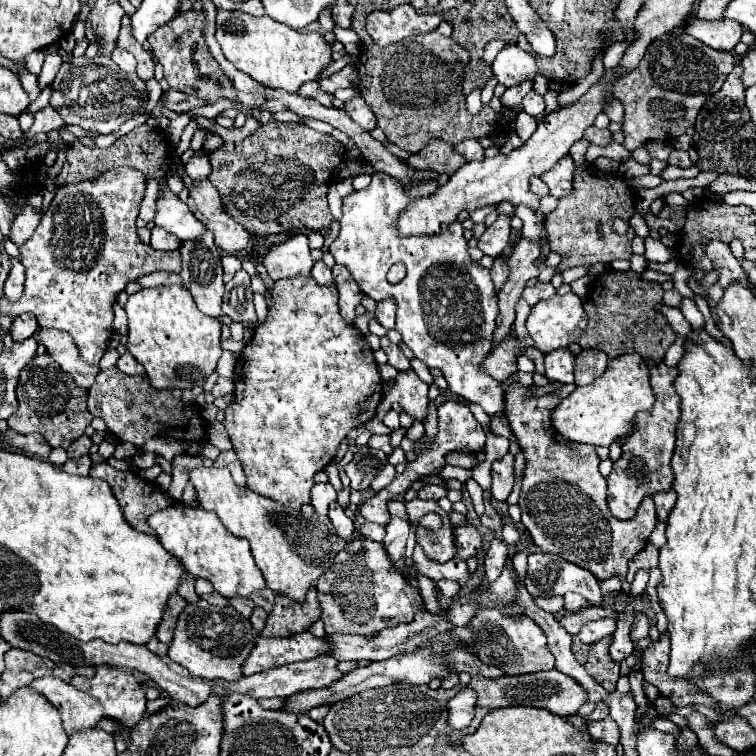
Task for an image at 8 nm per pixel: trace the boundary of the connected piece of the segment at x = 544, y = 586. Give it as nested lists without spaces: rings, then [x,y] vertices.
[[[534,553],[528,557],[524,587],[532,597],[550,599],[572,591],[580,593],[592,605],[602,603],[598,579],[590,571],[548,553]]]

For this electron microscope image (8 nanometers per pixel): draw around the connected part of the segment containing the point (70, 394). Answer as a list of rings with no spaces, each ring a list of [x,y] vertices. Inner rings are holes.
[[[50,355],[34,357],[24,371],[20,373],[20,381],[16,387],[18,395],[18,411],[8,419],[8,425],[12,431],[28,435],[28,433],[40,433],[52,447],[68,449],[68,445],[84,435],[84,429],[90,425],[92,415],[86,407],[86,389],[80,389],[68,373],[58,369],[52,363]]]

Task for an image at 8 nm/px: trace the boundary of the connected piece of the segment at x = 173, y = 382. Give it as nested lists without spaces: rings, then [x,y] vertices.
[[[168,285],[140,289],[128,297],[124,311],[128,315],[126,349],[138,363],[144,365],[154,389],[202,387],[214,373],[216,361],[222,355],[220,321],[204,315],[186,287]]]

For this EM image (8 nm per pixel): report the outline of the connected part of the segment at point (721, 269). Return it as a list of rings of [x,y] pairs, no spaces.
[[[708,241],[708,245],[704,245],[704,253],[708,253],[712,267],[718,271],[718,283],[722,287],[728,287],[732,281],[738,281],[740,285],[750,287],[746,281],[746,273],[742,271],[738,259],[732,255],[732,251],[726,243]]]

